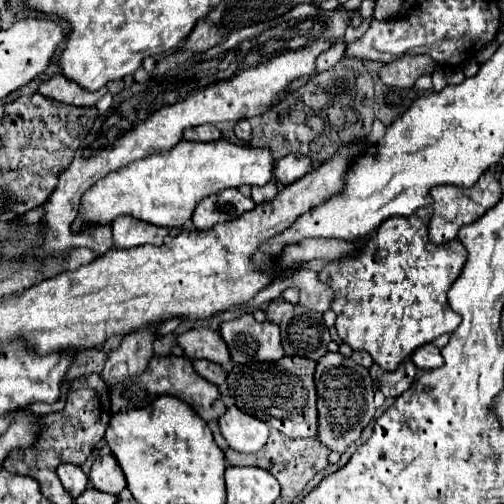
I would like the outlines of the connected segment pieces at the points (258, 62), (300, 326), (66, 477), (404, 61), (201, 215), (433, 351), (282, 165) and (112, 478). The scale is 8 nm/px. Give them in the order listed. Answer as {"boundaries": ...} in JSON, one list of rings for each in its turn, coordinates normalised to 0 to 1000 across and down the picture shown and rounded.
{"boundaries":[[[[593,8],[546,40],[462,60],[450,79],[419,99],[387,107],[339,143],[300,155],[292,167],[264,167],[256,179],[224,190],[220,214],[228,218],[188,238],[181,262],[153,294],[141,329],[121,345],[109,381],[85,405],[85,496],[129,500],[149,488],[169,488],[188,508],[216,500],[224,492],[220,448],[185,448],[157,464],[141,460],[161,389],[196,353],[296,306],[331,302],[363,274],[367,254],[474,242],[530,222],[546,194],[565,190],[581,159],[625,143],[629,111],[657,91],[653,75],[673,83],[692,48],[716,48],[708,20],[633,20],[621,8]]],[[[546,591],[534,599],[530,635],[558,651],[558,683],[565,702],[633,714],[649,698],[657,671],[633,619]]],[[[121,921],[113,929],[113,944],[125,960],[125,968],[141,980],[141,988],[153,988],[169,968],[173,968],[173,944],[165,940],[165,933],[149,921]]],[[[839,107],[839,111],[800,111],[772,127],[760,127],[752,139],[752,155],[768,171],[788,175],[815,175],[823,159],[839,147],[855,147],[863,135],[863,123]]],[[[450,373],[399,397],[379,437],[391,456],[411,456],[411,452],[423,452],[427,444],[454,440],[502,413],[506,413],[506,401],[494,389],[482,389],[470,373]]],[[[843,683],[835,690],[827,690],[827,698],[819,698],[815,714],[827,722],[827,730],[835,734],[855,734],[855,730],[867,730],[879,722],[879,710],[875,710],[875,698],[863,683]]],[[[573,306],[573,310],[558,313],[558,317],[546,317],[542,357],[558,361],[562,369],[581,365],[597,349],[605,349],[613,325],[617,325],[617,317],[609,310],[597,310],[597,306]]],[[[220,901],[196,905],[185,917],[181,952],[185,952],[185,964],[192,964],[192,972],[216,976],[216,980],[228,980],[228,984],[252,964],[248,944],[244,944],[232,913],[224,913]]]]}

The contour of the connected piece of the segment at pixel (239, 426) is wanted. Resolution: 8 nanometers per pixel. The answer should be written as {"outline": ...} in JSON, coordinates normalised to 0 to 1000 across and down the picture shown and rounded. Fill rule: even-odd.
{"outline":[[[454,806],[435,833],[435,849],[454,889],[470,897],[510,897],[530,881],[534,845],[486,817],[470,806]]]}

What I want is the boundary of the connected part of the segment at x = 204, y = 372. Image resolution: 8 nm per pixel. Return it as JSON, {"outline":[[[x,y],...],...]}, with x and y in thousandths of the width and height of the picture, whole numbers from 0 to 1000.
{"outline":[[[387,714],[387,718],[383,718],[383,726],[387,726],[391,742],[395,742],[395,746],[403,746],[407,754],[415,754],[419,762],[435,766],[435,762],[442,762],[442,758],[446,758],[446,746],[450,746],[450,742],[442,738],[442,730],[438,730],[435,722],[415,718],[415,714]]]}

